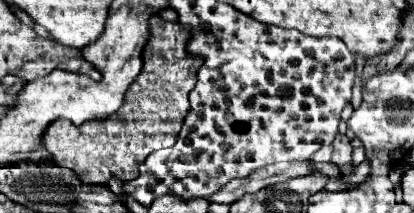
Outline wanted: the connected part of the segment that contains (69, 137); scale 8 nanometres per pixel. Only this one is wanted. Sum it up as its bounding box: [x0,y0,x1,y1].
[44,16,204,186]

